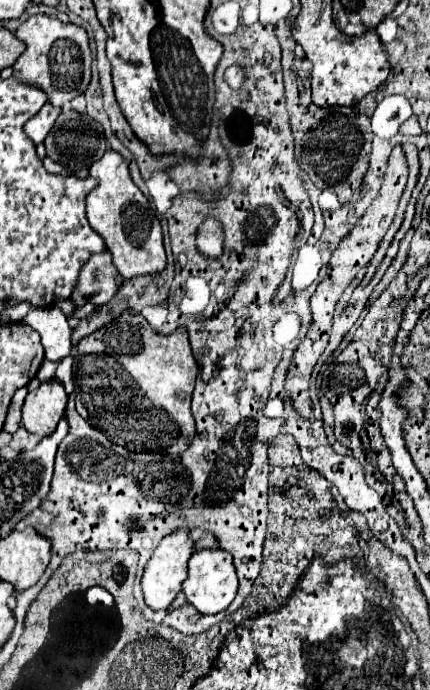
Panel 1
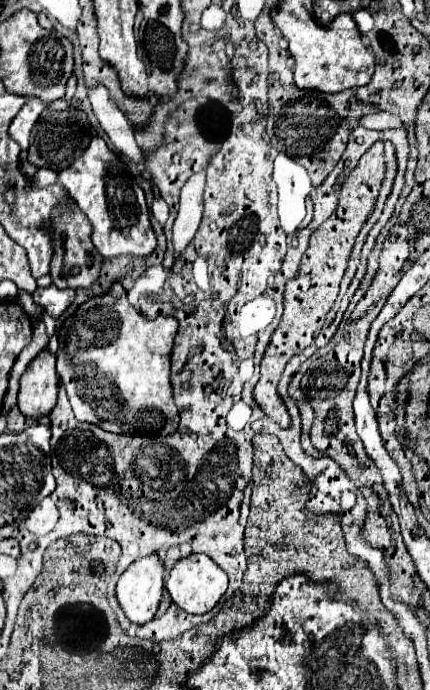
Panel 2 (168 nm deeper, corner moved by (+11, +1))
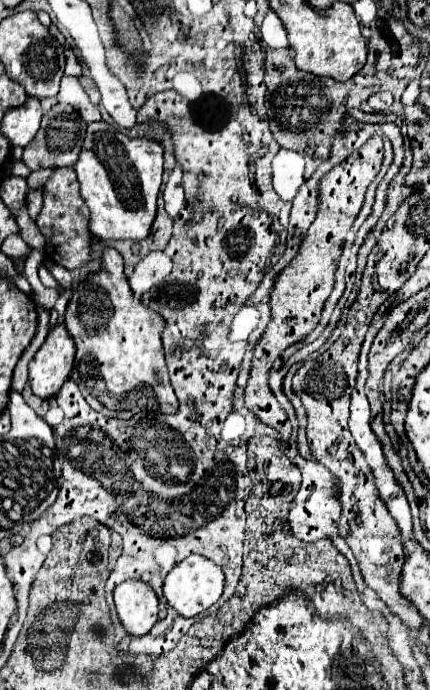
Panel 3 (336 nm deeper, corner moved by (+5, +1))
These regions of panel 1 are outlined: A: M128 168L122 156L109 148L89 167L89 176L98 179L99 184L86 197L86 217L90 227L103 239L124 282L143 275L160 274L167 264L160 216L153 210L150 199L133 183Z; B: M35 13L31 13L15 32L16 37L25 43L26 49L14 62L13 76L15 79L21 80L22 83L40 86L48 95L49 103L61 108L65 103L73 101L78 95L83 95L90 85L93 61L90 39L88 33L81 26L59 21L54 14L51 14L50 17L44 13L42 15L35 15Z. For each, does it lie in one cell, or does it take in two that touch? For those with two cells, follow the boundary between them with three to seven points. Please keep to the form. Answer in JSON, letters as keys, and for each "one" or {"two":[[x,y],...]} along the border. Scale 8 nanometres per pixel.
{"A":"one","B":"one"}

